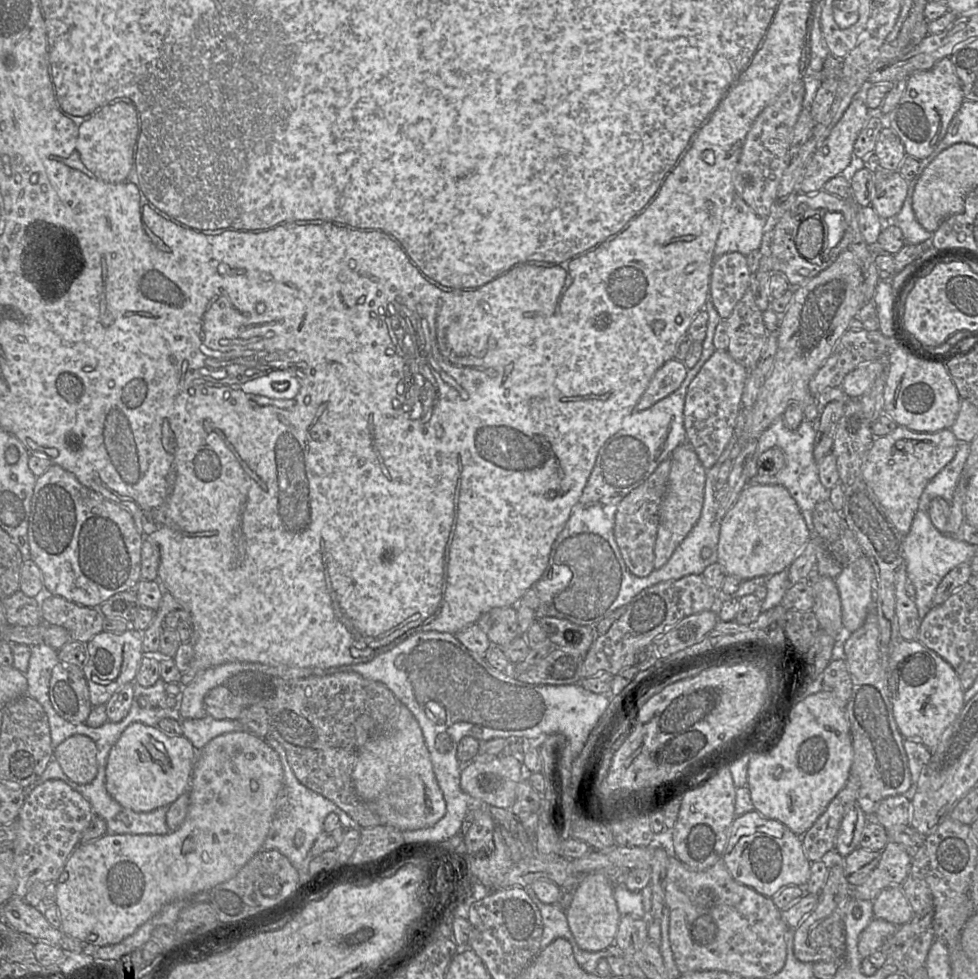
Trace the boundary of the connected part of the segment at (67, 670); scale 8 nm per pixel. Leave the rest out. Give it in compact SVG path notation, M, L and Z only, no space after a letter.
M58 662L49 681L49 699L56 713L72 724L86 723L92 709L82 668Z

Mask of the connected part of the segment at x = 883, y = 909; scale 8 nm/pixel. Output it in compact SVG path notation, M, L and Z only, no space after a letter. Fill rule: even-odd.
M900 886L884 889L873 900L873 915L897 926L907 923L915 915L906 895Z

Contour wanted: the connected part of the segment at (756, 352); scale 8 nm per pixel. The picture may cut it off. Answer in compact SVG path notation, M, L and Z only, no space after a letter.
M748 288L731 315L724 319L729 338L727 352L747 370L753 369L766 346L768 332L754 293Z

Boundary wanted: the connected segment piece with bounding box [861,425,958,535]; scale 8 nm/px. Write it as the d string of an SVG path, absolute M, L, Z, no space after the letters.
M898 425L890 434L875 437L866 451L861 466L862 475L902 534L906 535L910 530L926 485L954 458L957 448L958 440L950 429L919 433Z

